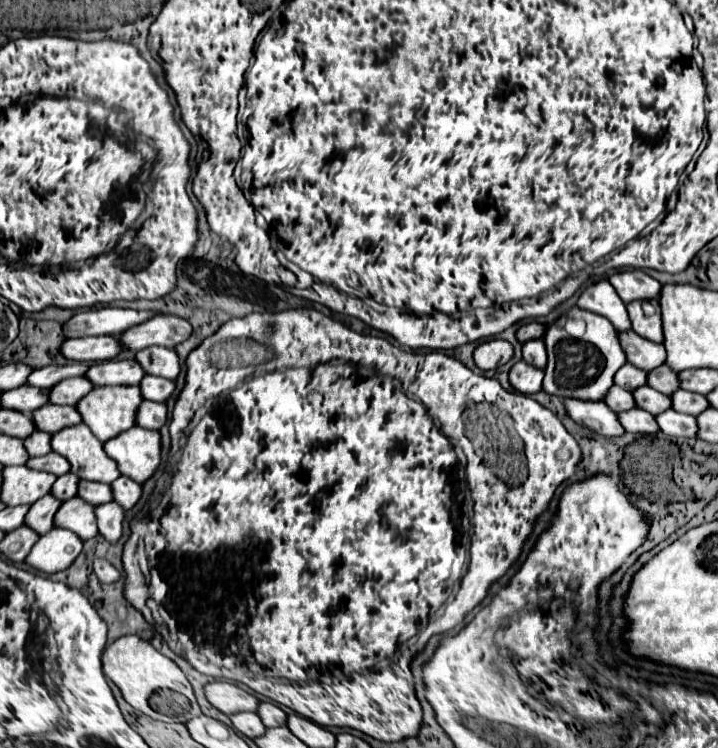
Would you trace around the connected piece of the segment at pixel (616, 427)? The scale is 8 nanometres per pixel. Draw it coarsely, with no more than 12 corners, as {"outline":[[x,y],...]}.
{"outline":[[564,399],[568,415],[588,429],[618,437],[626,429],[606,403]]}

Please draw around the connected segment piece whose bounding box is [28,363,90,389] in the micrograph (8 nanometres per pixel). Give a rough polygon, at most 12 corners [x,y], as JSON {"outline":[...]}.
{"outline":[[88,363],[48,365],[30,373],[28,385],[54,387],[68,377],[84,377]]}

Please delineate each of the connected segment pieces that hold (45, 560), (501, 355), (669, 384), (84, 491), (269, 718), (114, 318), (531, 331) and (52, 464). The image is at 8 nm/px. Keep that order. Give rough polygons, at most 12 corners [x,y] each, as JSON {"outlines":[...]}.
{"outlines":[[[56,527],[38,539],[26,563],[56,573],[74,563],[84,541]],[[492,339],[474,351],[482,371],[508,363],[514,347],[508,341]],[[666,365],[648,373],[648,385],[664,395],[678,391],[678,373]],[[80,481],[78,495],[92,503],[110,503],[110,485]],[[260,703],[258,715],[266,727],[286,725],[286,713],[276,703]],[[88,309],[64,323],[66,337],[120,335],[158,315]],[[532,321],[518,329],[518,341],[542,339],[546,325]],[[58,453],[34,457],[26,463],[32,469],[64,475],[70,463]]]}

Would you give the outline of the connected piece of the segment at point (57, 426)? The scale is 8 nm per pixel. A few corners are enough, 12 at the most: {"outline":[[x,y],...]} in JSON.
{"outline":[[44,405],[34,423],[46,433],[82,423],[76,407]]}

